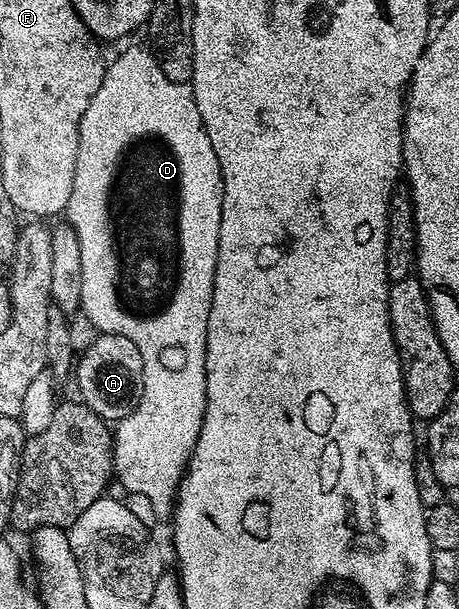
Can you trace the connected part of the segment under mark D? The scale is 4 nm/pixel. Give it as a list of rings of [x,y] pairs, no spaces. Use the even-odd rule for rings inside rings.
[[[146,46],[127,47],[112,63],[106,64],[101,89],[93,93],[93,101],[89,109],[81,117],[79,126],[79,144],[77,145],[77,165],[73,173],[73,193],[69,193],[69,205],[65,212],[65,221],[77,233],[77,241],[81,249],[81,311],[99,333],[129,337],[133,345],[137,345],[137,353],[141,353],[141,373],[143,388],[139,394],[139,403],[123,419],[113,427],[113,446],[111,462],[113,475],[117,482],[133,493],[142,493],[153,501],[156,516],[170,516],[177,494],[177,484],[187,470],[187,462],[191,460],[193,449],[197,445],[197,437],[201,433],[201,425],[205,417],[207,394],[205,393],[205,337],[209,309],[213,297],[213,277],[217,269],[217,237],[221,233],[221,201],[223,200],[223,178],[217,155],[213,153],[213,145],[209,145],[209,137],[203,128],[201,113],[197,109],[197,101],[190,83],[169,81],[165,73],[161,73],[161,65],[153,58]]]

